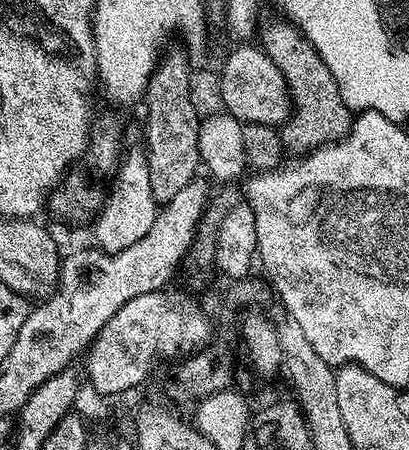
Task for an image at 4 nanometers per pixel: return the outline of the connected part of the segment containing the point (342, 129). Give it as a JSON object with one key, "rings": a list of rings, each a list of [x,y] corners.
{"rings":[[[278,21],[267,22],[264,26],[262,23],[257,42],[269,60],[281,68],[281,76],[285,76],[285,84],[291,93],[291,116],[281,127],[283,145],[292,155],[302,156],[344,138],[351,131],[353,111],[345,104],[337,80],[333,80],[333,72],[329,72],[317,48],[313,48],[311,41],[292,22]]]}

